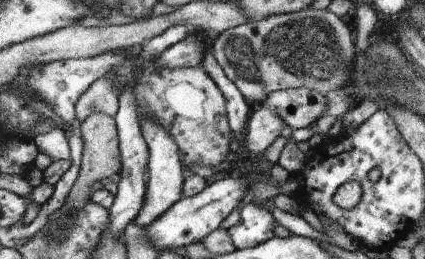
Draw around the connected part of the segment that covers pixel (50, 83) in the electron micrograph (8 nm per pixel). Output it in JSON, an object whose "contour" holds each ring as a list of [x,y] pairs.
{"contour":[[[121,50],[103,52],[101,55],[92,58],[77,58],[71,60],[55,60],[45,64],[39,64],[39,67],[31,69],[27,73],[27,85],[31,87],[31,91],[35,91],[37,97],[43,99],[43,103],[48,105],[57,116],[63,121],[62,130],[67,137],[67,141],[70,147],[70,155],[73,157],[73,163],[79,165],[83,155],[83,137],[81,137],[81,121],[76,118],[75,105],[77,100],[94,81],[97,81],[99,77],[103,77],[105,73],[113,71],[121,59],[128,59],[131,61],[133,56],[125,55],[121,53]]]}

